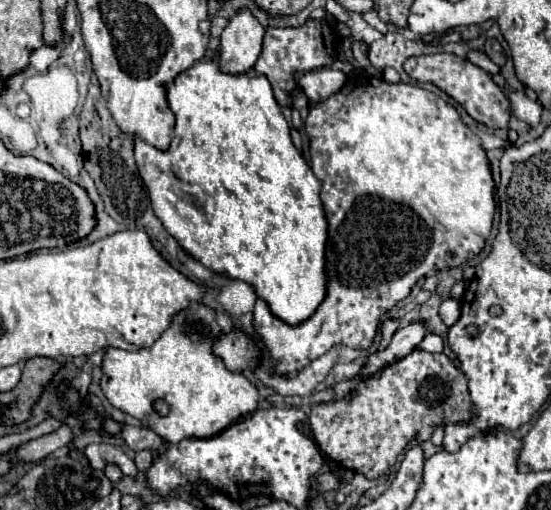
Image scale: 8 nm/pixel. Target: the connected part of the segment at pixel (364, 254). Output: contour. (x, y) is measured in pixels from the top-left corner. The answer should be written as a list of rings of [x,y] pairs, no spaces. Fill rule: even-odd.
[[[356,77],[348,79],[346,85],[330,95],[326,101],[320,101],[314,109],[310,109],[306,117],[306,133],[310,137],[310,165],[314,175],[322,181],[322,203],[328,219],[328,243],[326,243],[326,297],[320,303],[320,307],[314,311],[314,315],[298,325],[288,325],[282,319],[278,319],[266,301],[258,299],[254,307],[254,321],[256,321],[256,331],[268,345],[274,357],[274,367],[284,373],[294,377],[302,367],[306,367],[310,361],[318,359],[326,351],[330,351],[334,345],[348,345],[352,349],[368,349],[380,329],[382,317],[388,309],[392,309],[398,301],[402,301],[410,289],[416,285],[420,277],[424,277],[430,271],[440,271],[440,269],[452,269],[462,265],[464,261],[470,261],[474,255],[480,253],[484,247],[484,241],[490,233],[492,227],[492,217],[494,217],[494,179],[488,169],[488,159],[486,153],[480,145],[478,135],[474,135],[460,119],[458,111],[440,99],[438,95],[418,87],[418,85],[406,85],[406,83],[396,83],[390,85],[378,77]]]

